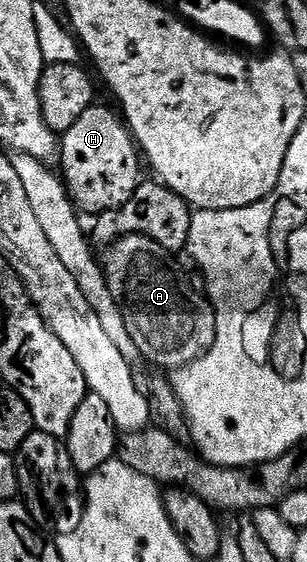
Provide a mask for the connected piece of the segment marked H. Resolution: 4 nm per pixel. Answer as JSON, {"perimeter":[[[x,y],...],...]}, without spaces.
{"perimeter":[[[99,107],[87,108],[85,114],[81,114],[81,118],[77,118],[77,122],[73,122],[73,126],[69,126],[69,130],[62,133],[61,143],[57,148],[57,160],[63,163],[61,179],[67,186],[67,193],[71,196],[72,204],[83,214],[86,212],[98,214],[121,207],[125,202],[129,202],[129,198],[133,198],[136,188],[141,183],[141,177],[139,177],[141,156],[137,151],[135,138],[131,135],[130,128],[120,118],[114,107],[113,109]]]}

